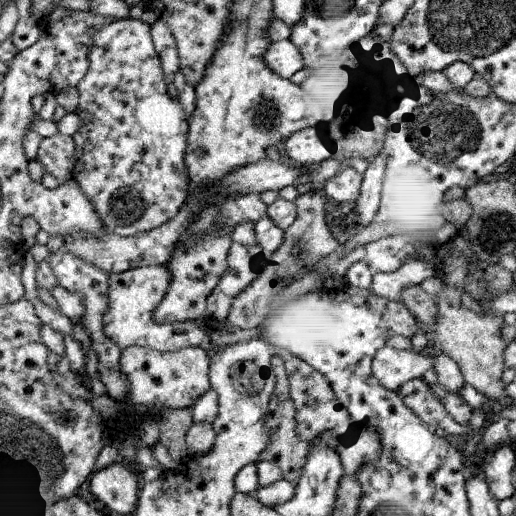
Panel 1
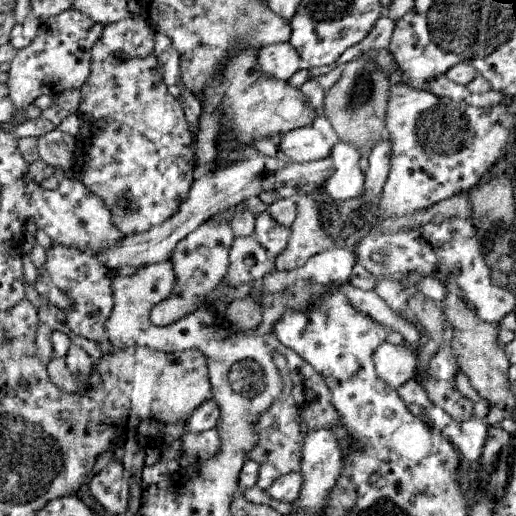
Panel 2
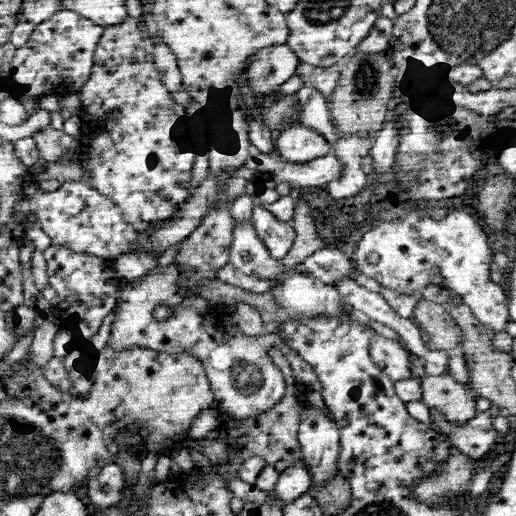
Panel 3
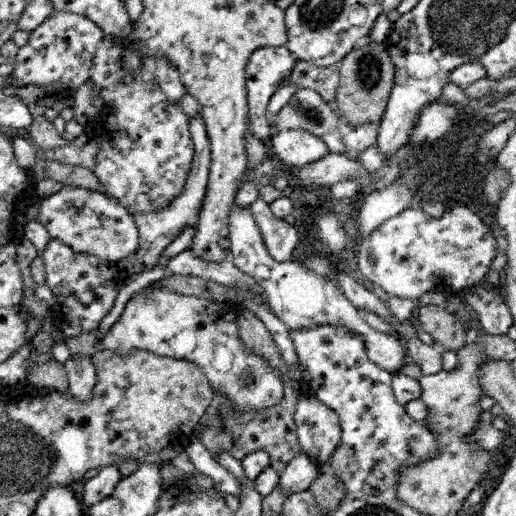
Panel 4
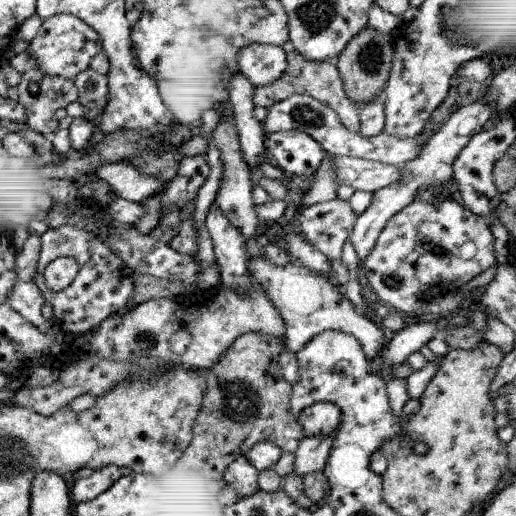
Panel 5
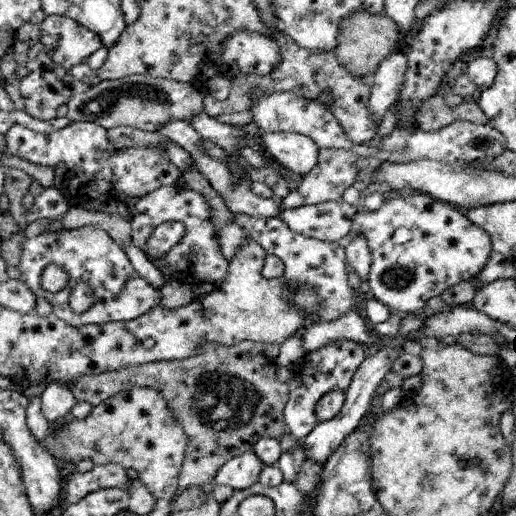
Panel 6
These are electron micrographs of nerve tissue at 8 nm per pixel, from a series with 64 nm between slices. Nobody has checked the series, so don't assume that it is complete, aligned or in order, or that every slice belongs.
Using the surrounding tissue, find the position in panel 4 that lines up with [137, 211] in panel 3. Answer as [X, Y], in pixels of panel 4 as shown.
[137, 211]

